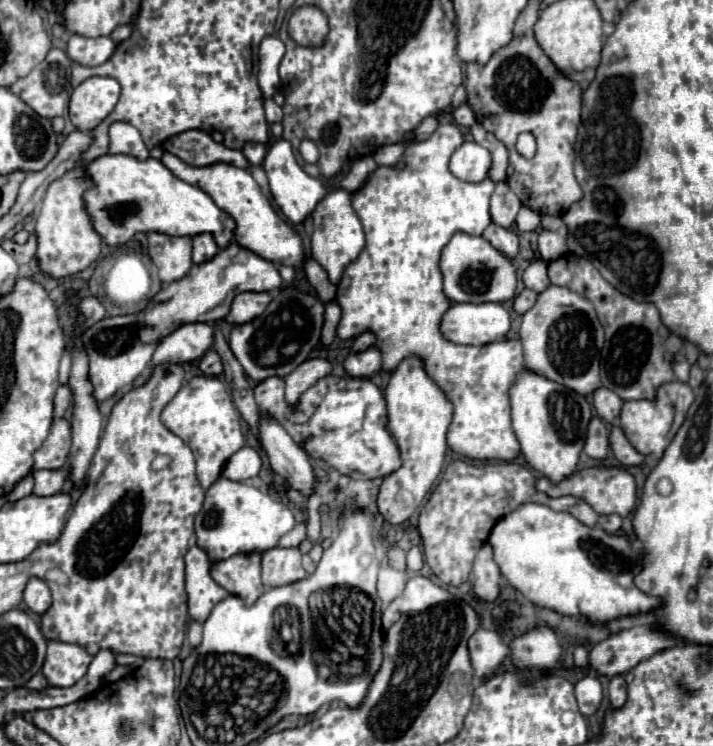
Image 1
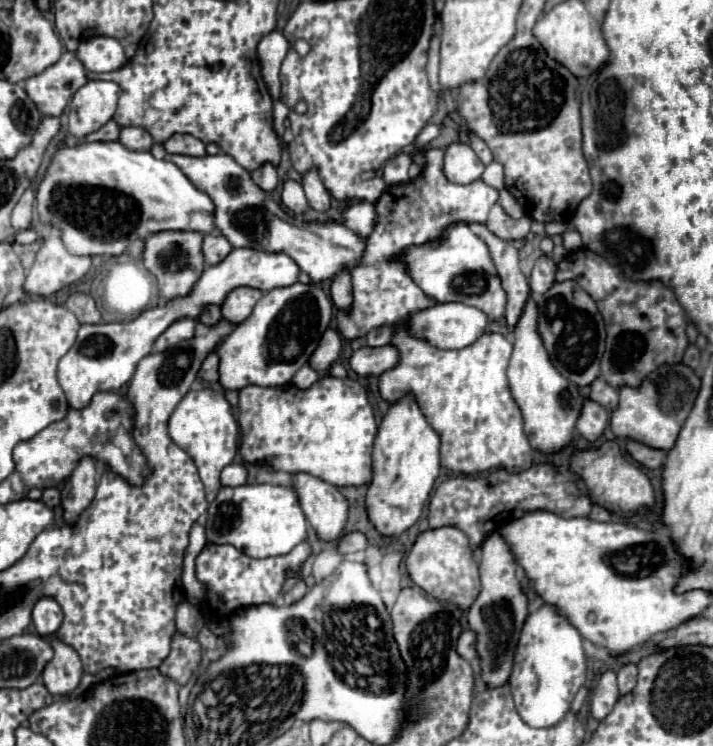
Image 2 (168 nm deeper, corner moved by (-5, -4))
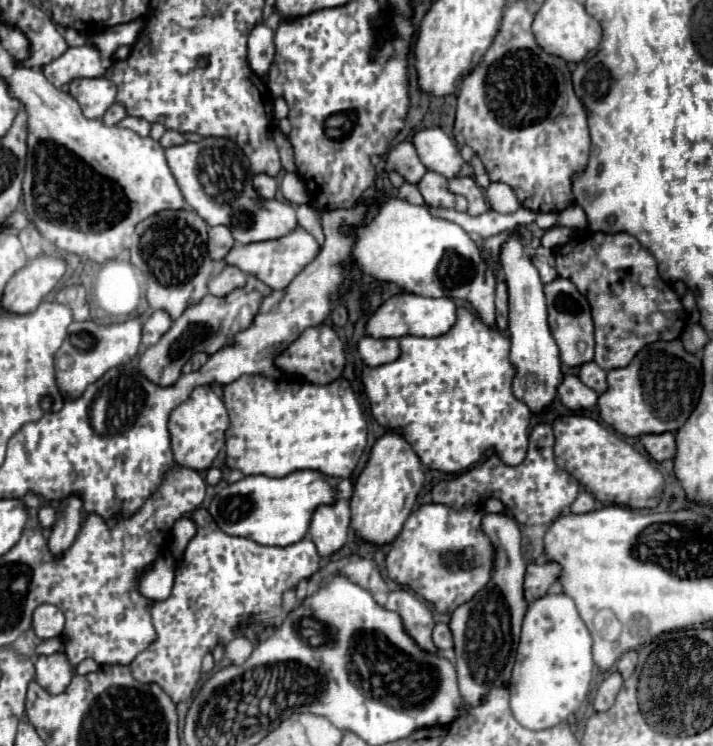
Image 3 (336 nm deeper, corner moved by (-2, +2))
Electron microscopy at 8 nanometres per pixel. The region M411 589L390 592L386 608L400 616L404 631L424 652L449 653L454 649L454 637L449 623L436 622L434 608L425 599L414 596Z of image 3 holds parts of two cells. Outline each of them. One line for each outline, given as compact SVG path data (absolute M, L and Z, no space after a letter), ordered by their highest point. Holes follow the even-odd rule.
M398 587L398 590L390 592L386 608L400 616L404 631L412 640L415 640L415 644L421 650L432 654L439 653L432 639L437 623L434 619L435 610L425 599L419 596L416 598L410 590Z
M437 622L432 633L434 645L439 651L446 653L444 650L449 650L449 653L454 649L454 637L450 630L449 623Z

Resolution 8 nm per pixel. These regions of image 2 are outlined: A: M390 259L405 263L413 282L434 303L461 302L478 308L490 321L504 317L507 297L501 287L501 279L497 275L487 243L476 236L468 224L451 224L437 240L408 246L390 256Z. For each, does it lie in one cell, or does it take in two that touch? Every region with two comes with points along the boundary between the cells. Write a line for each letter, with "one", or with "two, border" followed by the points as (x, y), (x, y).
A: one

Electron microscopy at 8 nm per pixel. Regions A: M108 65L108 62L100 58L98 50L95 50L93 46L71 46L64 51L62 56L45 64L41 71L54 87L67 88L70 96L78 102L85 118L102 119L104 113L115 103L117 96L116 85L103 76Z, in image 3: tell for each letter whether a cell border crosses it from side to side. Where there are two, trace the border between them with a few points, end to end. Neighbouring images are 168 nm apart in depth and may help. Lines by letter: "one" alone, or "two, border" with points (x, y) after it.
A: two, border (102, 75), (74, 79), (67, 88)

